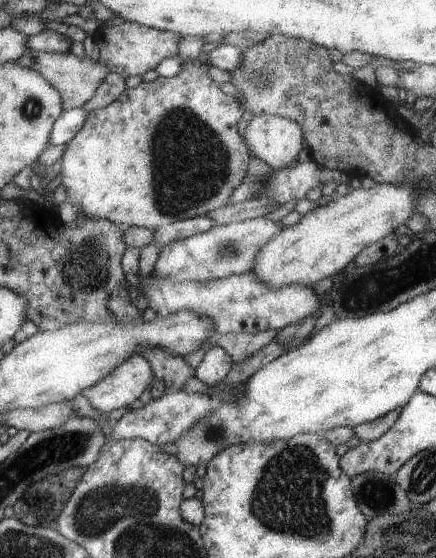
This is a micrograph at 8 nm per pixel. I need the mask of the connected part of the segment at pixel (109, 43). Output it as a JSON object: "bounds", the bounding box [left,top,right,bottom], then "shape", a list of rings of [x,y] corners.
{"bounds":[95,21,181,78],"shape":[[[123,21],[119,25],[100,28],[95,37],[98,46],[98,61],[111,72],[119,73],[125,78],[129,75],[143,75],[149,69],[155,69],[158,63],[167,57],[178,55],[177,43],[181,35],[177,32],[145,27],[138,23]]]}

